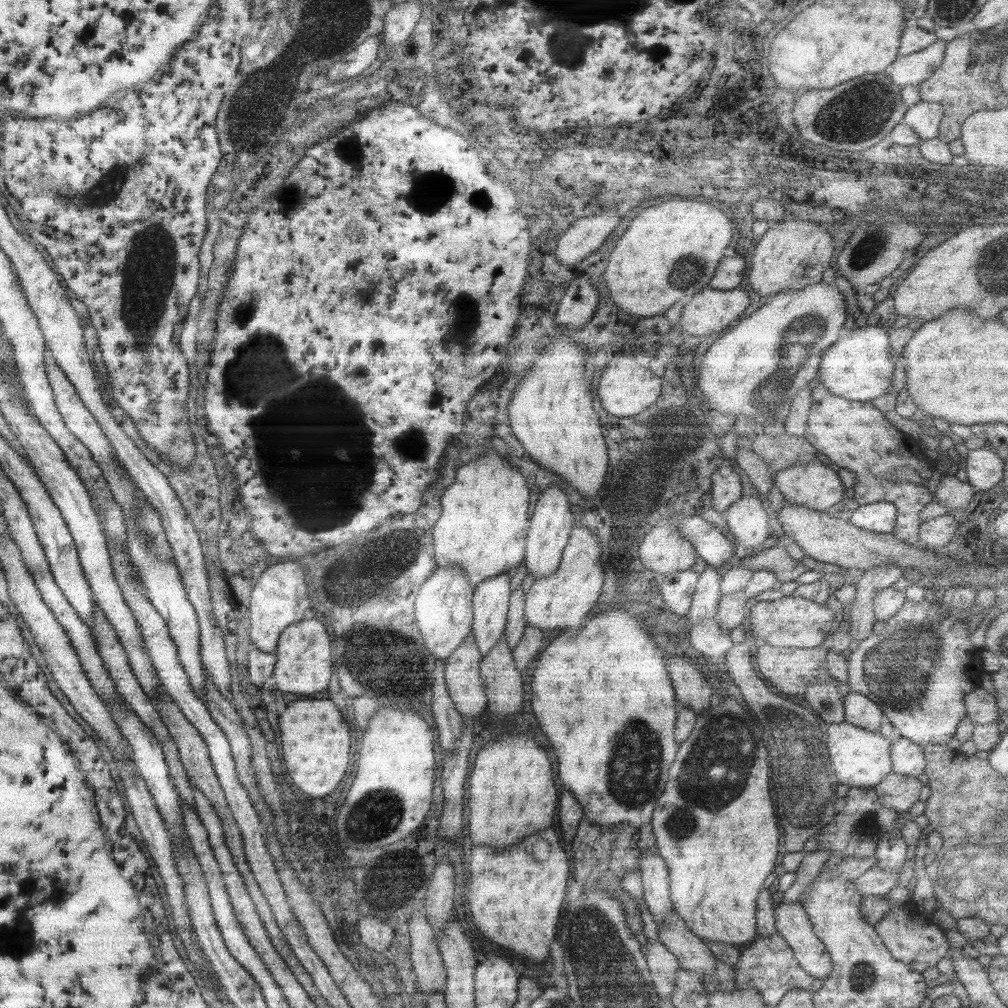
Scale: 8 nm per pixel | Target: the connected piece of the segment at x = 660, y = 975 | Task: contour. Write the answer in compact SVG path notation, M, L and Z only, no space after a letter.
M649 940L645 942L644 958L655 995L658 999L670 1000L675 985L673 975L679 967L677 959L659 941Z

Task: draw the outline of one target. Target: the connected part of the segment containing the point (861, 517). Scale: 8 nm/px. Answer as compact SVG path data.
M873 502L858 508L848 517L854 527L879 534L889 534L893 530L896 509L890 502Z

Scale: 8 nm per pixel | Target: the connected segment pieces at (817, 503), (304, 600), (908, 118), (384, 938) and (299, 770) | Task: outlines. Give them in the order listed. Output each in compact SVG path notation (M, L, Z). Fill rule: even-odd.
M818 460L805 464L795 463L786 469L777 471L772 479L774 486L783 496L783 501L791 503L792 506L798 506L798 508L827 512L843 499L845 488L841 485L837 472Z
M279 562L269 566L250 590L247 614L250 644L261 652L273 652L281 631L293 622L299 622L307 608L309 598L301 566L297 562Z
M919 99L914 105L906 108L900 123L915 131L919 140L929 140L937 137L942 112L939 103Z
M359 916L356 924L359 942L372 954L385 954L385 950L391 945L393 938L392 930L389 925L371 916Z
M297 700L279 716L281 760L293 786L311 798L327 796L341 780L351 750L347 726L329 700Z

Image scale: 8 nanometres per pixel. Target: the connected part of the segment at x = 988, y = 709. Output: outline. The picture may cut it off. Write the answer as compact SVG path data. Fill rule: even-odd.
M979 685L964 697L965 718L974 725L997 722L999 714L994 696L985 692Z

